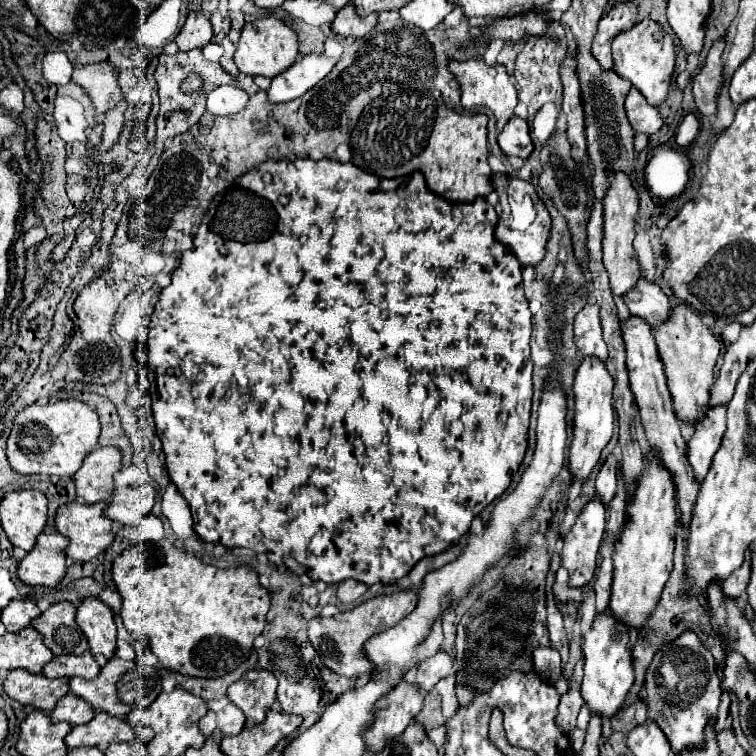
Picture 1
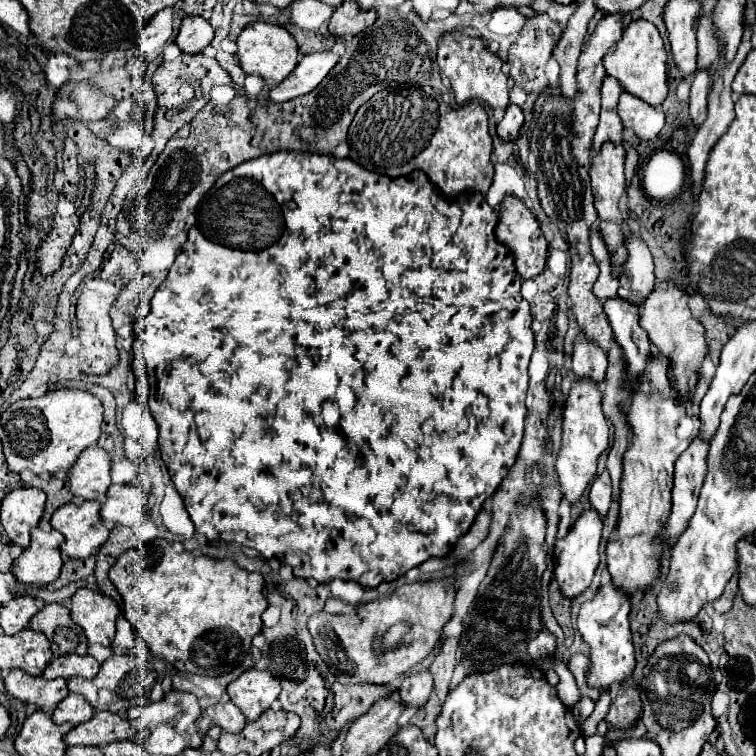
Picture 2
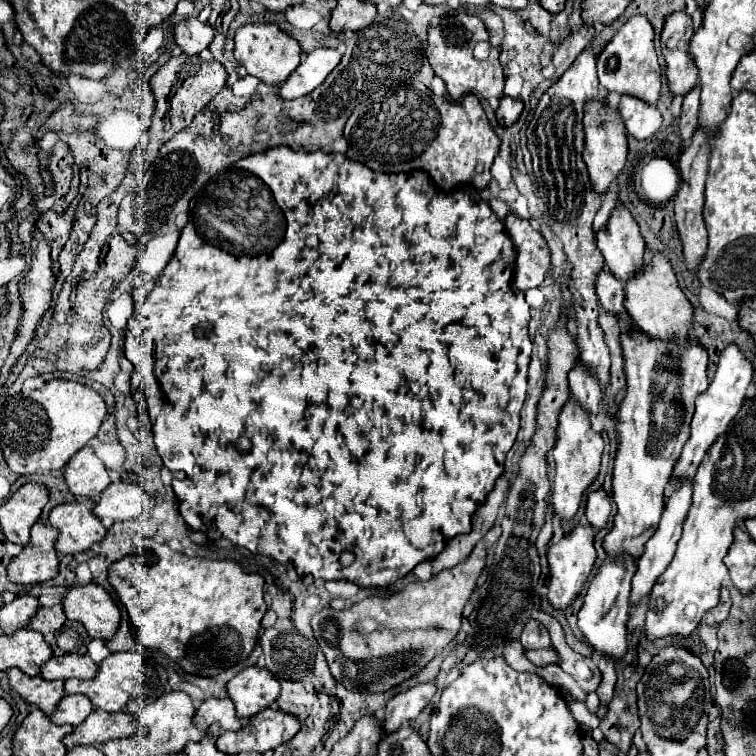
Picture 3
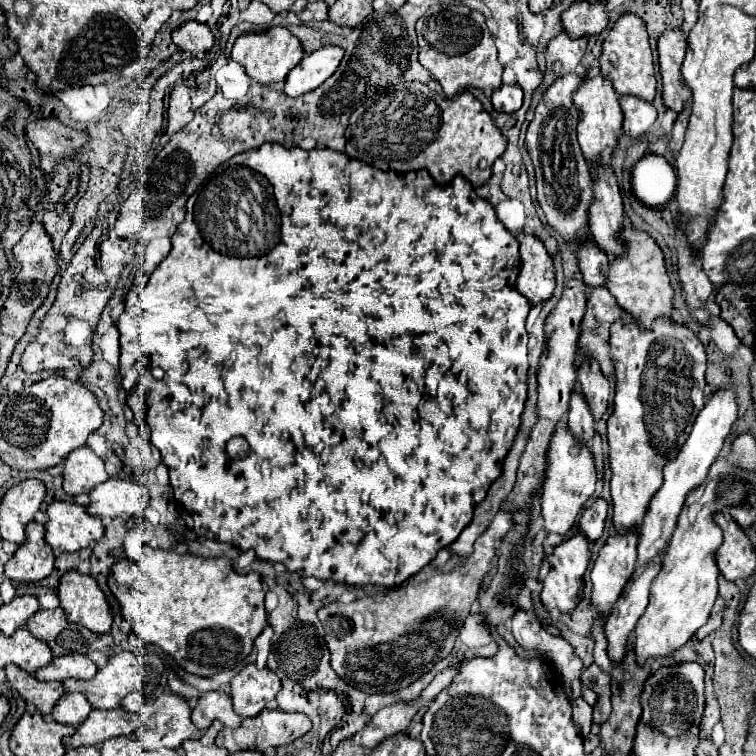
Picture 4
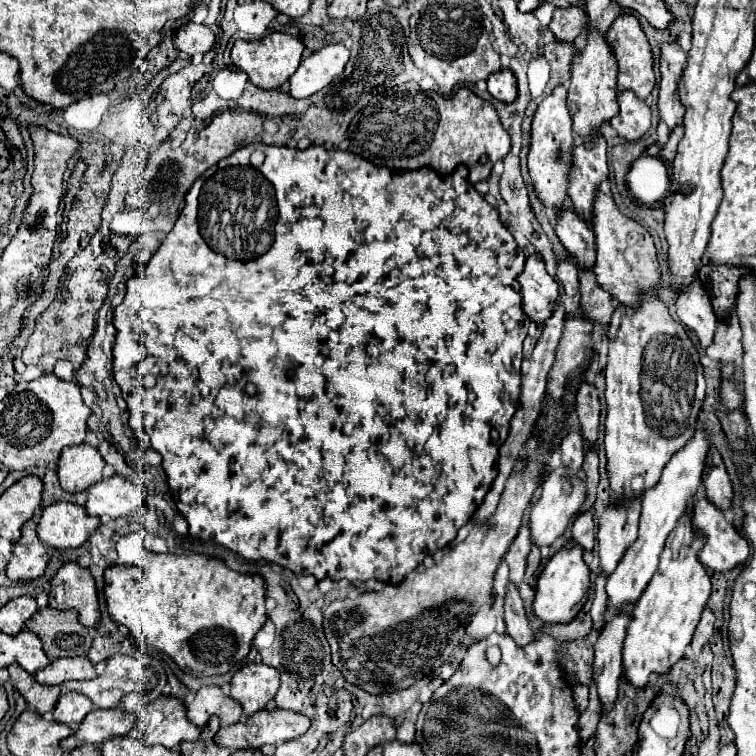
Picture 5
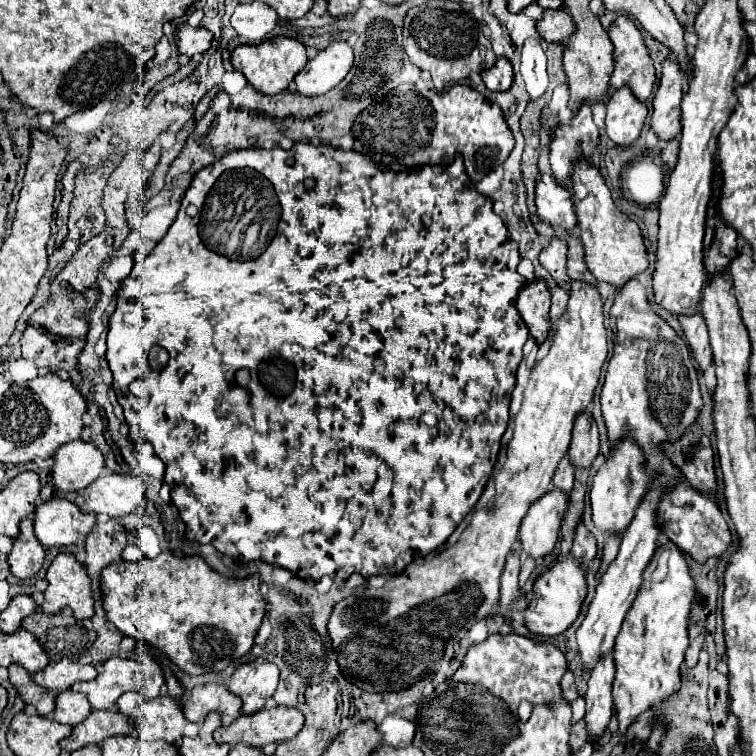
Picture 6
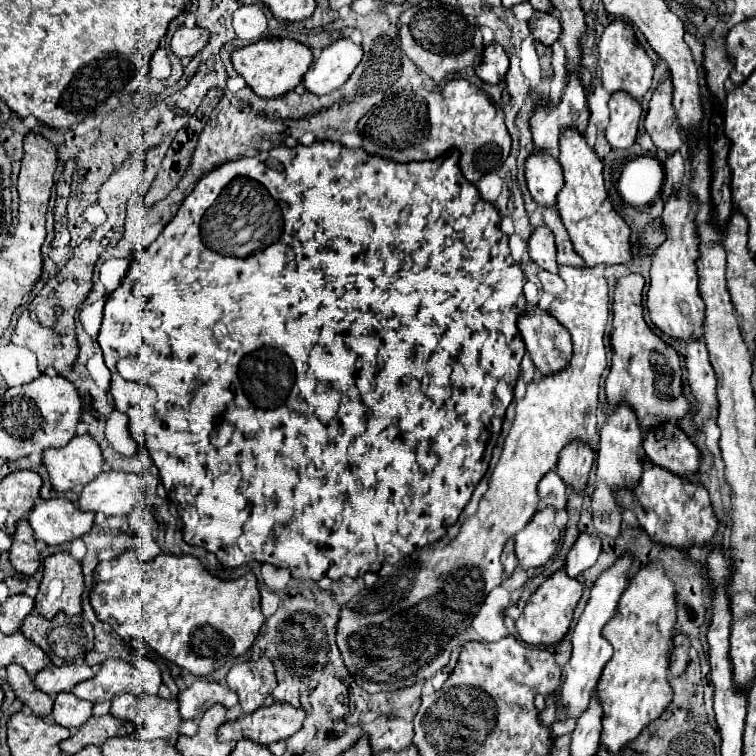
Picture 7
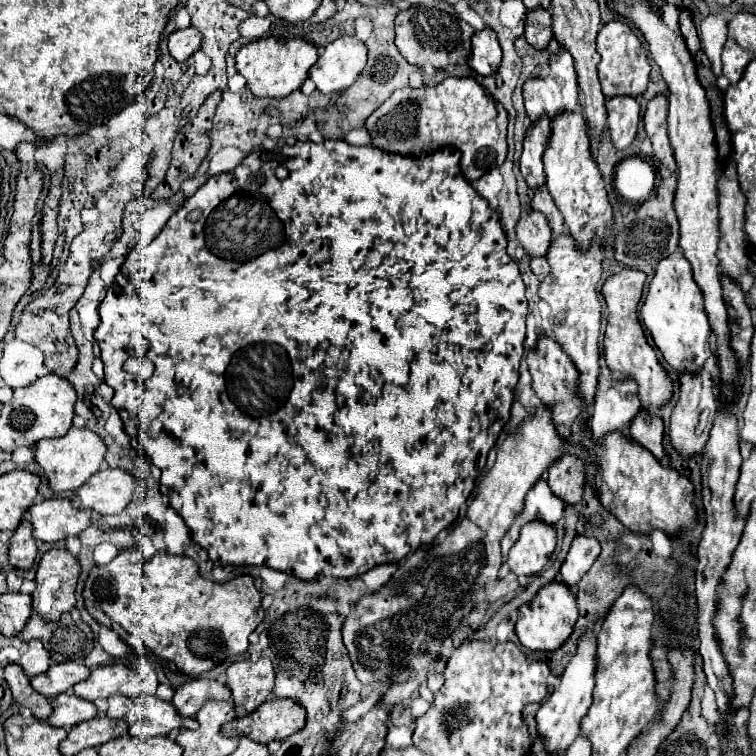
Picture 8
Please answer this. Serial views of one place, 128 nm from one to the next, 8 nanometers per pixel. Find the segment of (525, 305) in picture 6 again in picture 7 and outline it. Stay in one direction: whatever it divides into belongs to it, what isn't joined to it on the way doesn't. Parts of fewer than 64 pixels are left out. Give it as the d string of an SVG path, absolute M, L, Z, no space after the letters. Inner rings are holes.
M530 306L518 320L520 334L526 344L530 360L542 376L564 370L572 358L572 342L568 332L548 312L538 306Z

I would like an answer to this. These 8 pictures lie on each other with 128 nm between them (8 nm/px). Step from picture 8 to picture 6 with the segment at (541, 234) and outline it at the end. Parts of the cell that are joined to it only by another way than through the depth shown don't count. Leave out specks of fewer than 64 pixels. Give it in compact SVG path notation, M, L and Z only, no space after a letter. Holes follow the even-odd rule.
M554 236L554 238L548 242L548 246L542 248L542 252L540 252L540 256L538 256L540 264L550 272L550 276L552 276L552 278L558 282L558 286L562 286L564 290L570 288L570 278L568 278L568 274L566 274L566 252L568 252L568 248L566 248L564 240L560 240L558 236Z

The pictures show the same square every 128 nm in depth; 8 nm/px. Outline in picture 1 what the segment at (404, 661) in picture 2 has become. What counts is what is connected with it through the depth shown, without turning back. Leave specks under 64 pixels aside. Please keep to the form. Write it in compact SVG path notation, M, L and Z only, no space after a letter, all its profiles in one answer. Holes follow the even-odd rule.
M414 588L400 590L400 592L394 592L388 596L376 596L372 600L362 602L354 610L336 614L332 618L322 618L322 616L312 618L308 622L308 638L314 646L314 650L318 652L318 656L322 658L322 662L336 674L346 676L346 678L370 674L374 670L374 664L364 654L366 640L370 636L382 632L384 628L392 628L396 622L400 622L404 616L408 616L416 608L416 602L418 602L418 592Z

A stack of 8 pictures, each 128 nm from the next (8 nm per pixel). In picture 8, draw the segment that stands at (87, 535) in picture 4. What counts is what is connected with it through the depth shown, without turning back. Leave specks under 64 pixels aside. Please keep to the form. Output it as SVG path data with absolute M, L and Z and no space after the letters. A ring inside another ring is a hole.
M66 498L42 500L38 504L32 504L28 508L28 512L30 512L32 528L34 528L34 538L42 540L42 542L58 542L58 540L64 540L68 536L78 536L90 524L90 510L78 510Z

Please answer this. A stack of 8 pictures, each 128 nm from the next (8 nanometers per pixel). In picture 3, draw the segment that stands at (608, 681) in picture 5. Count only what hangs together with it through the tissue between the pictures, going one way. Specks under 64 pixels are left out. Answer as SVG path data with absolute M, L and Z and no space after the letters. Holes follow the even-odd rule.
M692 482L688 484L680 484L680 488L676 488L676 496L672 496L672 500L668 500L666 508L664 508L664 514L660 518L660 526L656 528L654 536L646 542L646 548L644 548L644 554L640 556L640 560L636 562L638 564L638 570L632 578L632 590L630 590L630 604L632 608L638 606L638 602L648 596L648 592L652 590L654 582L658 580L658 576L668 568L668 564L672 562L672 556L674 556L674 550L676 550L676 542L680 540L680 524L684 522L684 516L688 514L688 504L692 504Z

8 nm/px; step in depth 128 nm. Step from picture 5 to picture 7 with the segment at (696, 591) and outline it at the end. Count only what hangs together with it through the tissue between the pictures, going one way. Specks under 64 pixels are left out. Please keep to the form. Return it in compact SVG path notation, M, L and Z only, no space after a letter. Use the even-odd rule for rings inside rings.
M660 564L640 568L628 582L614 618L602 630L602 636L614 648L614 654L604 666L596 686L596 698L604 712L600 746L610 754L618 754L622 746L632 742L672 700L672 688L668 684L668 654L672 652L674 622L674 584L664 576Z

